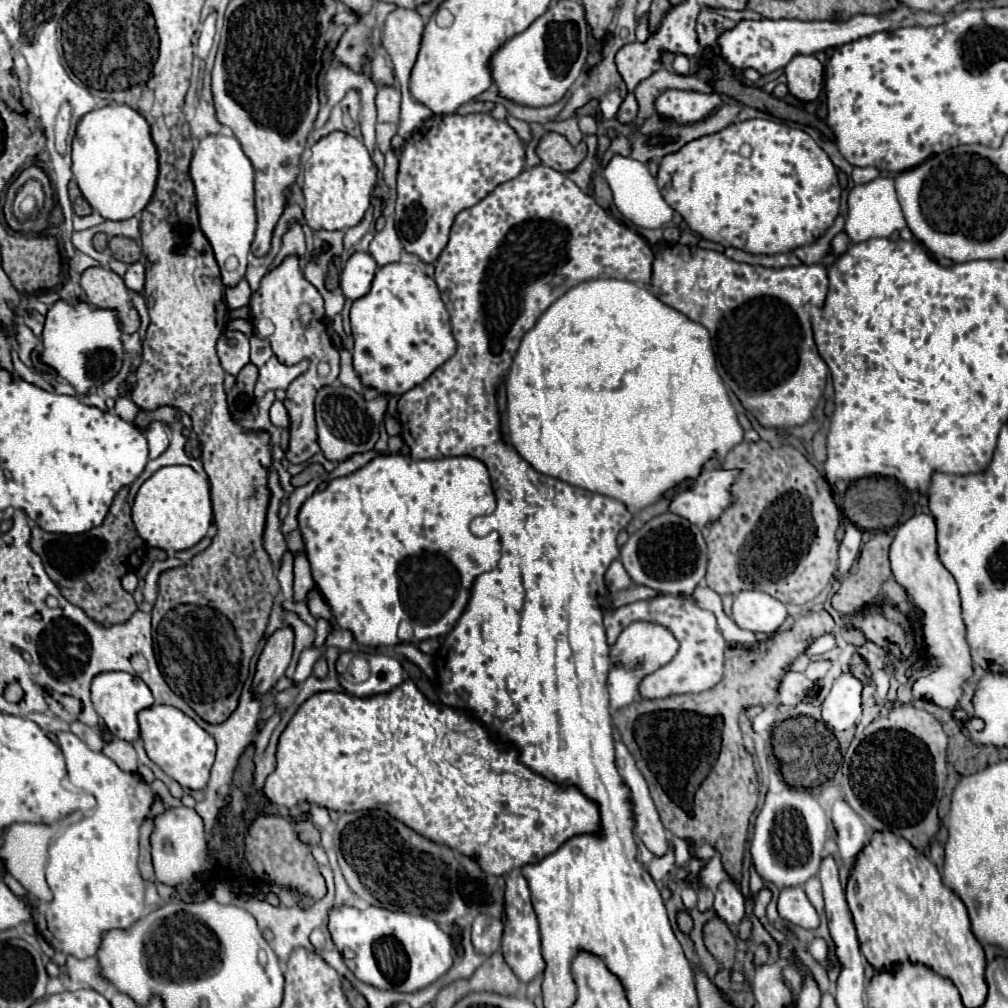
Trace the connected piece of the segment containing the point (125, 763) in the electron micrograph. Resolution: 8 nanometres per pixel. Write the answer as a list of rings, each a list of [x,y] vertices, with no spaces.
[[[112,740],[112,742],[108,742],[104,746],[104,754],[108,758],[112,758],[118,764],[118,768],[122,768],[124,772],[136,772],[136,768],[138,768],[136,750],[126,740]]]

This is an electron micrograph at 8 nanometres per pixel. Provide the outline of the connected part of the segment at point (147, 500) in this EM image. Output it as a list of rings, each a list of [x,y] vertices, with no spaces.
[[[164,466],[156,470],[138,490],[132,502],[132,522],[148,546],[162,550],[188,550],[198,544],[212,524],[210,482],[190,466]]]

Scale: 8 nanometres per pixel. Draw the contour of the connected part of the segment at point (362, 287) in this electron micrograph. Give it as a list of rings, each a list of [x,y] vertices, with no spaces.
[[[354,252],[340,274],[342,294],[350,300],[362,298],[370,290],[376,268],[378,264],[368,252]]]

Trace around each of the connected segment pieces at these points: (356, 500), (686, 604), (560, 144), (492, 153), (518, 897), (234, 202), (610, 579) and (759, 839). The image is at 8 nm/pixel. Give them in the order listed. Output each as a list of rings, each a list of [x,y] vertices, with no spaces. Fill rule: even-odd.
[[[388,454],[388,456],[376,456],[374,460],[370,460],[366,466],[362,466],[360,470],[336,478],[328,484],[326,490],[322,492],[314,492],[302,506],[300,516],[298,516],[298,524],[300,524],[300,532],[302,538],[306,540],[304,548],[312,566],[312,578],[314,584],[318,586],[318,590],[322,592],[322,596],[326,598],[326,604],[332,610],[332,616],[336,620],[336,624],[344,630],[350,630],[354,640],[358,644],[366,644],[366,646],[396,646],[398,644],[398,620],[400,618],[408,618],[408,622],[414,628],[414,642],[422,642],[426,638],[438,638],[438,636],[446,636],[450,632],[450,628],[454,628],[454,624],[458,622],[458,616],[462,616],[468,598],[470,598],[470,588],[474,578],[480,572],[490,572],[496,568],[498,560],[500,560],[500,538],[498,532],[492,530],[488,536],[478,538],[470,532],[470,522],[476,516],[490,516],[496,508],[496,498],[494,498],[494,490],[490,484],[490,476],[486,466],[470,456],[458,456],[458,458],[440,458],[440,460],[412,460],[410,456],[398,456],[398,454]]]
[[[662,594],[652,600],[640,600],[640,602],[620,606],[620,608],[608,608],[606,616],[604,616],[608,644],[612,646],[616,642],[616,638],[622,634],[622,630],[632,622],[660,624],[660,626],[668,628],[680,644],[676,656],[666,666],[662,666],[656,672],[642,678],[642,682],[638,686],[638,692],[642,698],[652,700],[652,698],[668,698],[672,694],[704,692],[722,680],[726,640],[722,638],[722,632],[716,624],[714,614],[696,606],[696,602],[690,596]]]
[[[548,132],[540,138],[536,146],[536,154],[540,156],[542,164],[560,170],[560,172],[570,172],[574,170],[586,156],[586,144],[580,142],[576,148],[556,132]]]
[[[448,114],[432,116],[426,120],[404,144],[398,170],[398,200],[396,200],[396,228],[402,246],[408,254],[418,256],[422,262],[434,262],[442,248],[448,244],[448,232],[458,212],[472,208],[486,198],[498,184],[512,180],[524,168],[524,144],[516,132],[490,114]]]
[[[522,874],[506,878],[502,922],[504,922],[504,934],[502,934],[504,960],[522,982],[530,982],[536,974],[544,972],[544,960],[542,960],[542,950],[540,950],[538,920],[534,916],[534,908],[530,902],[530,890],[528,890],[528,884]]]
[[[210,134],[200,140],[192,156],[190,178],[196,188],[199,226],[214,250],[224,286],[232,288],[244,278],[246,258],[248,258],[250,244],[254,240],[254,230],[256,230],[254,168],[234,136]],[[230,256],[238,258],[238,266],[232,270],[226,268],[226,260]]]
[[[614,560],[610,564],[610,568],[606,570],[606,586],[608,586],[608,590],[614,594],[614,592],[620,592],[620,590],[628,588],[630,584],[632,584],[632,578],[622,568],[622,562],[620,560]]]
[[[788,788],[784,792],[768,792],[762,810],[756,816],[754,836],[750,840],[750,854],[756,872],[762,880],[778,888],[800,886],[818,874],[822,862],[822,848],[826,842],[828,816],[818,800],[804,788]]]

